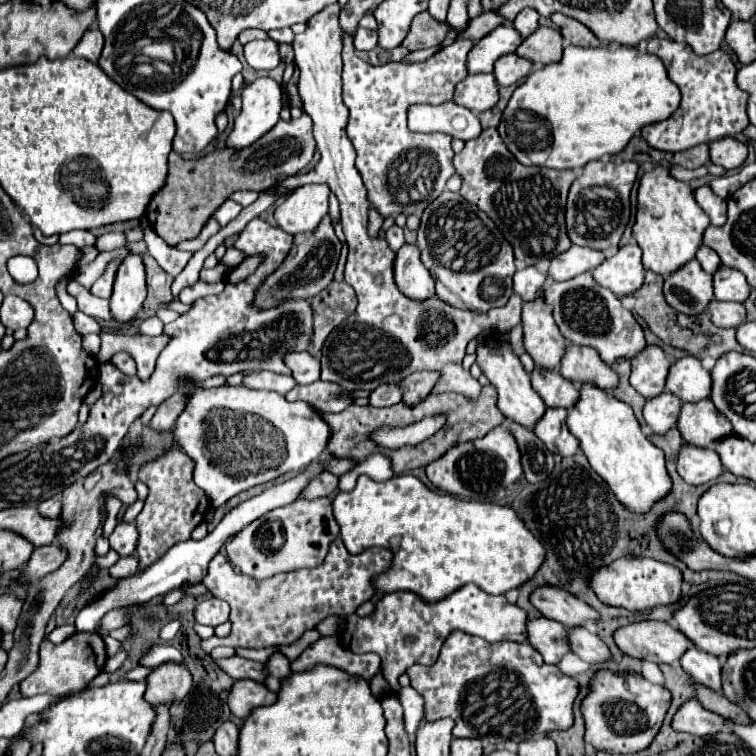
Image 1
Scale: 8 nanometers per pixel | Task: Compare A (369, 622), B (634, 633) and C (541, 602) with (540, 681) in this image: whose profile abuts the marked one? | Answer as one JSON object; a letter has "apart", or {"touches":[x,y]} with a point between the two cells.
{"A":{"touches":[468,634]},"B":"apart","C":"apart"}

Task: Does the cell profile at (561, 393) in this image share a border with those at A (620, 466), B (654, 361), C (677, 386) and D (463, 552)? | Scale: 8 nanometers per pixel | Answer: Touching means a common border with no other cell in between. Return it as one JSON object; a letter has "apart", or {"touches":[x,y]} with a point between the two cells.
{"A":{"touches":[577,400]},"B":"apart","C":"apart","D":"apart"}

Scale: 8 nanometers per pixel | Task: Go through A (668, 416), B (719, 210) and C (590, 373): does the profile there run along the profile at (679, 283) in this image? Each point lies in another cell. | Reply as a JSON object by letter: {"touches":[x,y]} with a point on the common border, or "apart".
{"A":"apart","B":"apart","C":"apart"}

